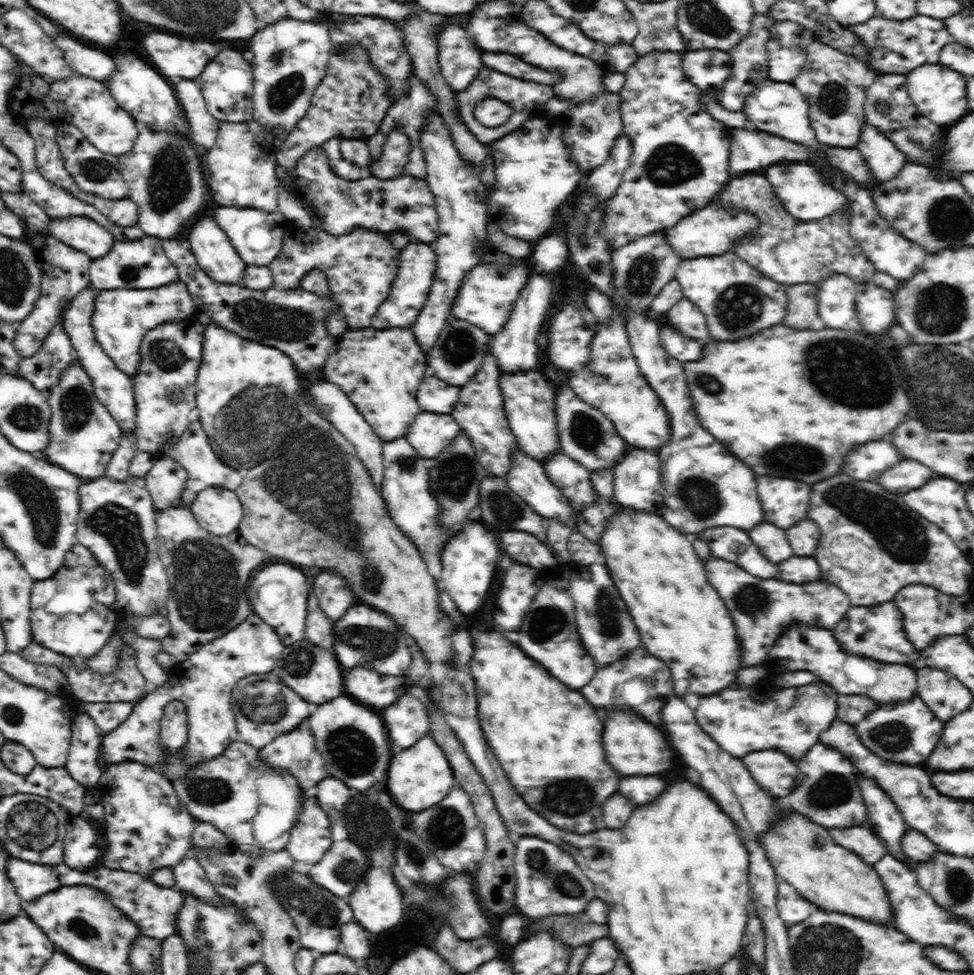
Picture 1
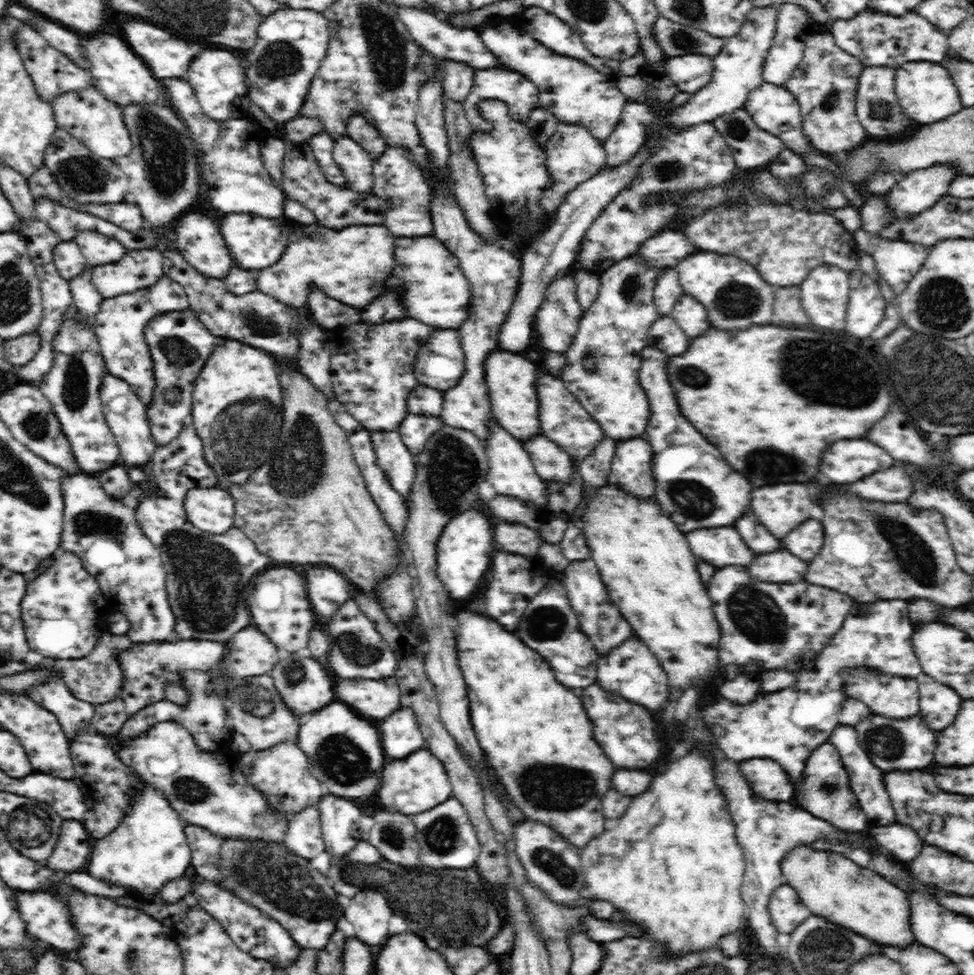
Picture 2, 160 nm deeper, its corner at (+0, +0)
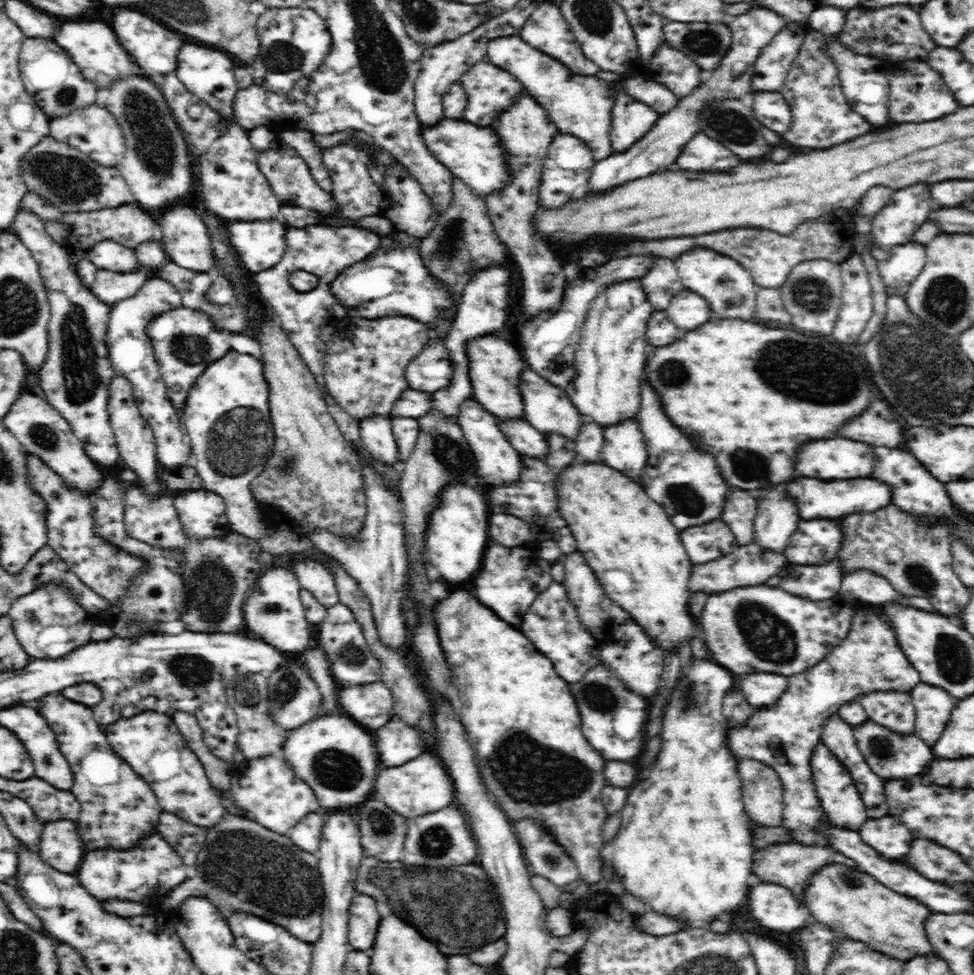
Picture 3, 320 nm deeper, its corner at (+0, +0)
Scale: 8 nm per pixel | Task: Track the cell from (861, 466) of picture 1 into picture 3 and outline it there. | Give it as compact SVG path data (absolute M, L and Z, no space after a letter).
M830 438L822 442L814 442L814 446L806 446L806 454L802 454L802 476L820 478L820 480L844 480L844 478L866 478L874 468L872 448L864 442L852 442L846 438Z

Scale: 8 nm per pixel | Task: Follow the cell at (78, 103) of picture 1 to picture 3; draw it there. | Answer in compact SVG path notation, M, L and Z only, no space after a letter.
M96 103L78 108L60 118L51 118L49 131L52 138L69 143L104 166L116 167L126 150L125 138L118 121L106 107L100 107Z

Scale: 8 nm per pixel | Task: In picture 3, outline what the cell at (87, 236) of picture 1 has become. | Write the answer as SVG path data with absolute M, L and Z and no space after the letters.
M100 239L85 251L86 260L102 270L134 271L140 265L134 249L113 239Z

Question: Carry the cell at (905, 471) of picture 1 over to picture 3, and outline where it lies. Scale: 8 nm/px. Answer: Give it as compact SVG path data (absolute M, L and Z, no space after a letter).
M796 478L794 482L786 482L790 490L794 490L794 498L798 498L798 504L802 506L800 510L801 519L810 518L838 518L838 514L850 514L850 510L878 510L886 504L891 504L890 488L882 482L876 482L872 478L854 478L854 480L838 480L838 482L822 482L814 478Z

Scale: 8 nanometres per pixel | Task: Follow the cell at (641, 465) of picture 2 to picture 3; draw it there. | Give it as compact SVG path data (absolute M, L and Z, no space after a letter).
M630 422L630 426L618 426L618 430L604 430L604 442L601 448L603 462L610 468L624 472L631 480L640 481L649 454L642 432L638 430L638 422Z

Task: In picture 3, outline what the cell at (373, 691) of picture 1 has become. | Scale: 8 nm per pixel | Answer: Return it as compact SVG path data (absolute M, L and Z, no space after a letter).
M381 680L358 686L339 686L338 706L372 732L382 728L395 714L393 694Z

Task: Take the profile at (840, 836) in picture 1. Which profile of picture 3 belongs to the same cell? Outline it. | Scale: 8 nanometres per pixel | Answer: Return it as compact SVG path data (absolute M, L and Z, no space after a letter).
M797 843L772 844L772 846L760 849L757 852L757 856L754 855L754 857L752 872L760 880L763 880L764 883L778 884L788 888L800 901L803 900L803 888L805 887L807 876L814 874L818 867L832 862L845 863L846 866L850 867L854 867L855 864L851 858L844 856L832 847L810 847Z

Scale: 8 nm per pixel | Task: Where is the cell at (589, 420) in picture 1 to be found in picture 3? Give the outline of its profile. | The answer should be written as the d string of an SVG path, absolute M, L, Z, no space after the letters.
M526 369L526 382L522 382L522 390L526 390L525 421L542 434L550 434L567 438L569 442L576 442L583 429L583 415L570 400L569 395L560 386L542 378L532 369Z

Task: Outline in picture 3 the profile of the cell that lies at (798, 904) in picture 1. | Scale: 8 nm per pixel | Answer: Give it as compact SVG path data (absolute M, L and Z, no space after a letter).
M760 882L747 894L748 908L762 926L778 932L792 932L811 922L810 912L791 890Z

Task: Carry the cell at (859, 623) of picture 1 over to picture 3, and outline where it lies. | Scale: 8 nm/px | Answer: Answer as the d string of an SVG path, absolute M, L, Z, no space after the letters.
M874 604L856 605L854 620L851 619L850 630L847 631L846 638L841 643L832 647L832 652L827 652L826 660L816 664L814 668L805 670L800 674L793 674L788 677L788 688L782 694L780 700L775 700L772 708L756 708L756 712L748 718L748 724L732 724L734 728L730 730L728 736L728 746L730 750L740 756L740 758L754 759L770 766L777 774L784 787L783 794L783 821L782 826L794 843L810 847L831 847L829 838L819 832L820 824L831 824L820 807L819 799L816 797L815 785L811 779L811 757L813 750L820 745L824 720L836 714L837 710L847 702L852 702L862 694L870 694L876 690L895 690L896 692L911 692L916 684L921 682L919 672L912 666L906 658L904 650L900 647L900 641L896 637L894 626L887 624L886 614L880 609L876 609Z

